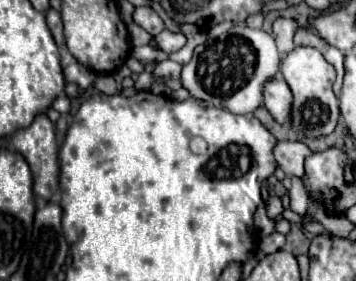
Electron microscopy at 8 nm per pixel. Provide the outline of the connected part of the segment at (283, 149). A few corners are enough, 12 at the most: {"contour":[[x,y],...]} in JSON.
{"contour":[[278,141],[276,163],[288,177],[304,175],[312,151],[298,141]]}

